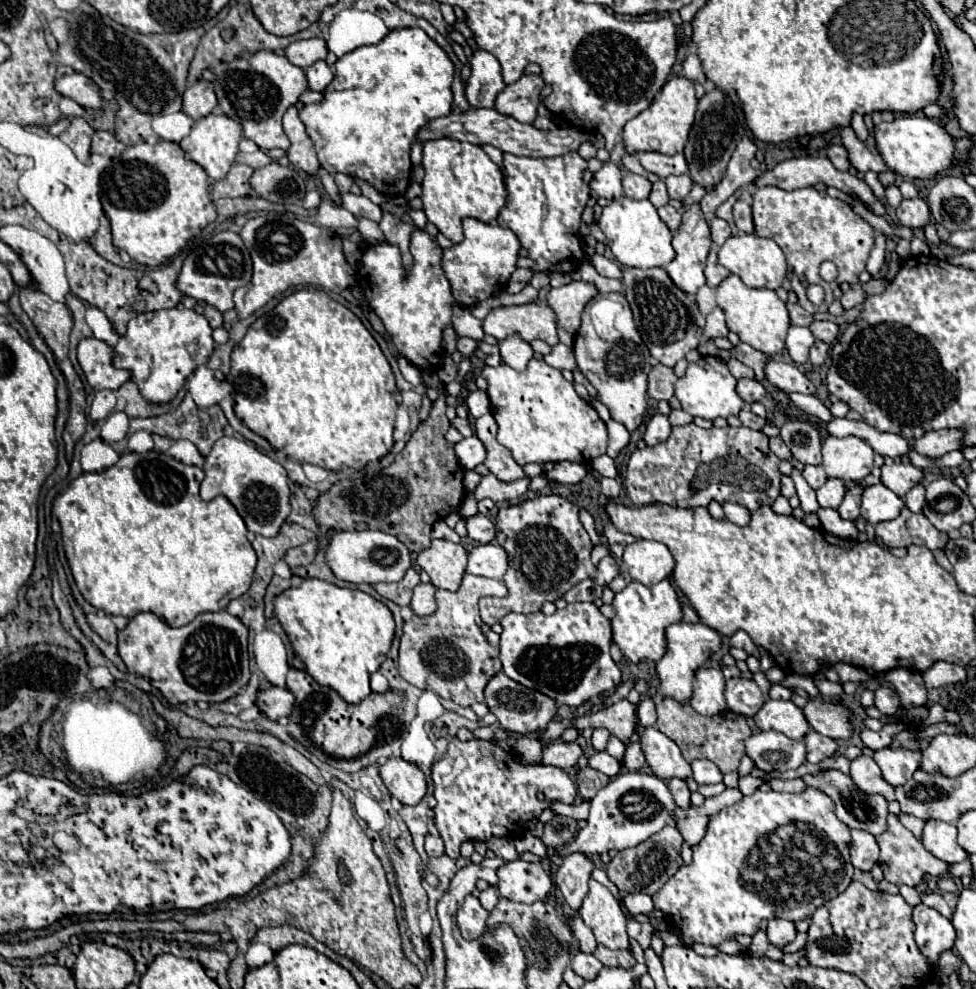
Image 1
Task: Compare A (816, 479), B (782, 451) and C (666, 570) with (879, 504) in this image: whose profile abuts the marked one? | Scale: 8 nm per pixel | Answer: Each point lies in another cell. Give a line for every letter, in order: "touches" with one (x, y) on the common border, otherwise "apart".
A: apart
B: apart
C: apart

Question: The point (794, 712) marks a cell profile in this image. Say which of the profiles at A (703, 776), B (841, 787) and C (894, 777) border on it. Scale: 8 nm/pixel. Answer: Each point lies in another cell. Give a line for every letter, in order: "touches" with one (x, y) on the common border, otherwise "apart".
A: apart
B: apart
C: apart

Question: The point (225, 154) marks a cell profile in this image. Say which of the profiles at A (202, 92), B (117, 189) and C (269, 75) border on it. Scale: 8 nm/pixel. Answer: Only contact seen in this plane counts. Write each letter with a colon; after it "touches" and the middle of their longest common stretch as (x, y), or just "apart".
A: touches (206, 115)
B: touches (195, 162)
C: touches (233, 119)

